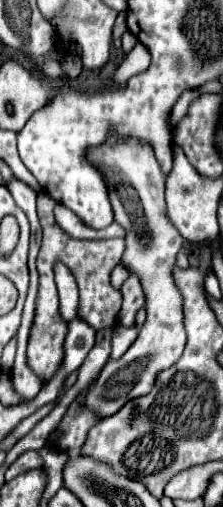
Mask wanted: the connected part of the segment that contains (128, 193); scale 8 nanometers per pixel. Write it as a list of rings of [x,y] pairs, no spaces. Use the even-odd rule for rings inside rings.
[[[111,139],[105,145],[91,149],[89,159],[105,175],[115,221],[125,229],[125,253],[119,265],[141,277],[147,309],[147,321],[139,329],[139,337],[121,359],[109,359],[105,363],[97,385],[87,395],[87,405],[93,407],[101,417],[109,417],[117,413],[127,401],[147,395],[153,389],[155,377],[181,357],[185,347],[185,317],[183,297],[173,279],[173,267],[175,257],[183,245],[183,237],[177,233],[177,229],[173,229],[169,217],[165,217],[165,177],[159,171],[153,149],[145,141]]]

